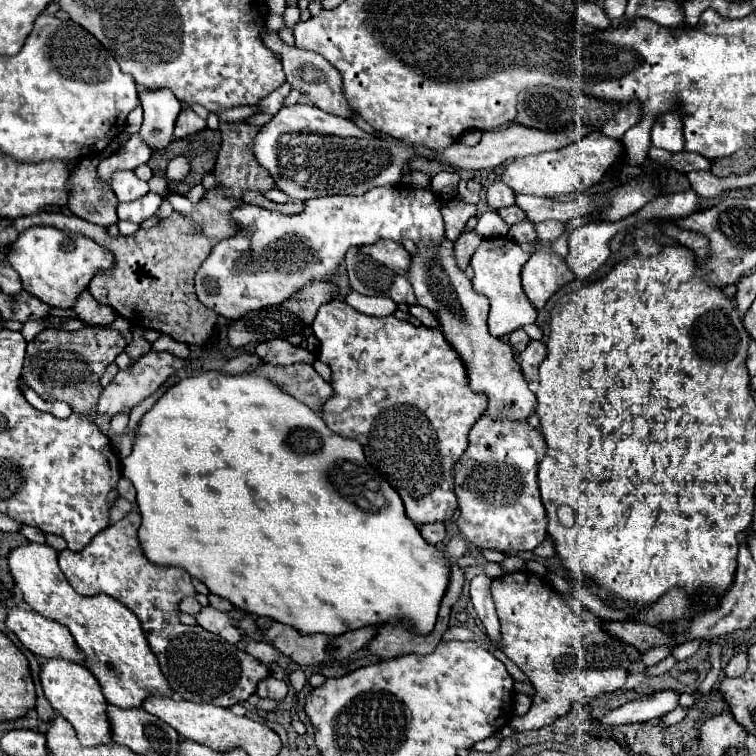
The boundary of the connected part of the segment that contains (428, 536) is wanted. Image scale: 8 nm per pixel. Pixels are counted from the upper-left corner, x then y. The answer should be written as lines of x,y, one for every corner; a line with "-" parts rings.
428,523
428,525
422,525
420,527
420,533
422,537
432,543
432,545
442,545
444,537
446,537
446,529
444,529
444,523

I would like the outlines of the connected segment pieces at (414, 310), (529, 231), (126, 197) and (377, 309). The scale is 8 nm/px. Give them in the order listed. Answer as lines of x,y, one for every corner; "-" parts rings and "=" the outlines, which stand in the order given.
412,305
410,315
414,315
426,327
438,327
438,321
436,321
436,317
432,317
432,311
424,309
422,305
=
524,219
524,221
520,221
520,223
516,223
516,225
510,227
508,237
510,237
512,241
516,241
518,245
526,247
526,245
534,243
538,235
536,235
536,229
534,229
534,223
532,223
530,219
=
114,171
110,185
118,201
134,201
148,193
148,183
140,181
134,171
=
352,291
348,297
348,305
352,305
360,313
368,313
374,317
388,317
396,311
396,303
390,297
380,295
362,295

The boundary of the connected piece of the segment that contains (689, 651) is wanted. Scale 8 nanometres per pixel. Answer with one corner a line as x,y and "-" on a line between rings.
690,641
690,643
682,643
682,645
678,645
674,651
672,651
672,657
676,659
676,661
684,661
684,659
688,659
688,657
692,657
696,651
698,651
698,647
700,647
700,641

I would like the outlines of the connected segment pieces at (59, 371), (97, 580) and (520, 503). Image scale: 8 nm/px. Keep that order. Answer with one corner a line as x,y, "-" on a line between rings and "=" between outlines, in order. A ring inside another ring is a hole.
84,327
78,331
64,331
64,329
42,329
34,341
28,343
22,381
32,387
44,401
66,401
70,403
72,411
90,417
96,427
108,435
110,433
110,417
96,413
96,401
102,393
100,377
104,375
106,367
114,363
116,355
122,353
126,347
126,339
120,331
112,327
=
134,509
118,523
100,531
82,551
62,551
58,563
68,583
80,595
110,595
140,619
143,630
150,631
145,632
150,649
158,657
160,669
178,697
218,707
232,707
246,701
252,693
256,693
258,681
270,675
268,667
214,633
208,633
202,627
188,627
178,621
180,599
196,595
196,589
186,569
160,567
146,559
138,543
140,523
140,511
=
480,417
468,433
468,449
456,463
454,483
458,497
458,529
466,541
482,549
496,549
504,555
514,555
518,551
532,551
546,539
546,509
540,501
536,469
546,451
540,429
528,425
528,421
492,421
492,417

